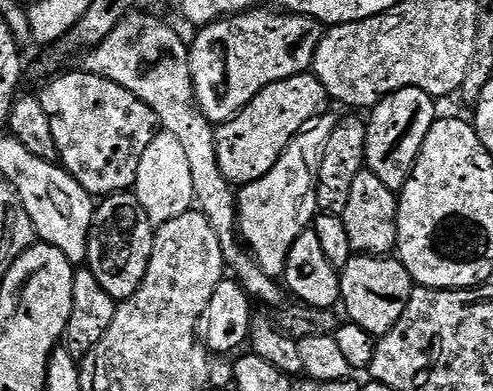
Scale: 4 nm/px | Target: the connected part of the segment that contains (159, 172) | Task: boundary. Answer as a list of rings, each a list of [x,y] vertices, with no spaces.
[[[161,130],[154,141],[150,141],[146,153],[142,153],[134,194],[142,209],[146,209],[146,217],[150,217],[153,225],[174,221],[174,217],[182,217],[182,213],[193,210],[196,199],[189,158],[173,133]]]

